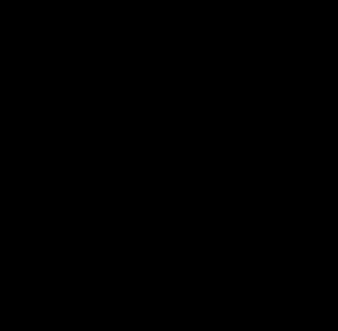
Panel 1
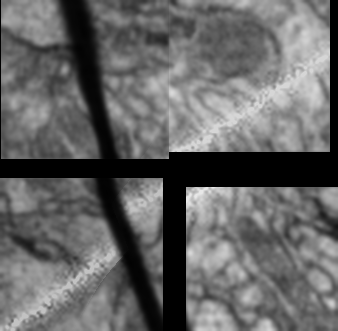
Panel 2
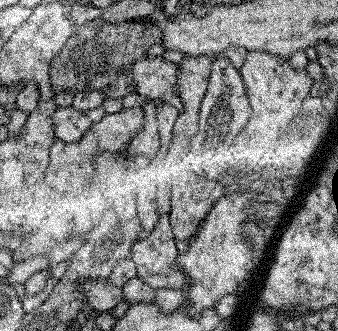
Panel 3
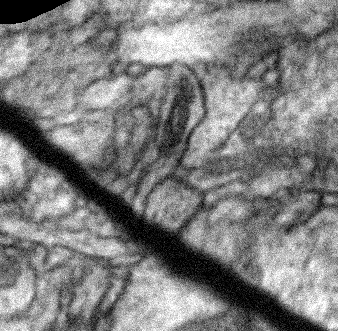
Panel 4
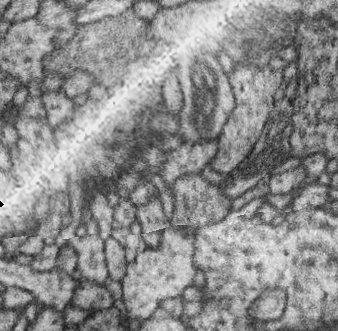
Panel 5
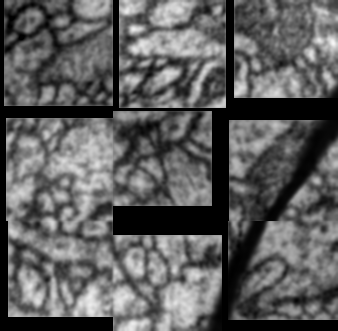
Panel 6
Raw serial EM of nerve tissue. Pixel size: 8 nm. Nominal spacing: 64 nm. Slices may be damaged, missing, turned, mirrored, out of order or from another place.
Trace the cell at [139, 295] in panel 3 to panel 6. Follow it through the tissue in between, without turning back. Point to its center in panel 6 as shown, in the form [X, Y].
[121, 302]

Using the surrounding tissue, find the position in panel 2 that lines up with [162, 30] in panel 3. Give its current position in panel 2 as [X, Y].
[153, 49]

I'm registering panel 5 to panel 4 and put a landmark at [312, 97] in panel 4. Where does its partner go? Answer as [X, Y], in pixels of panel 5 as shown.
[335, 92]

